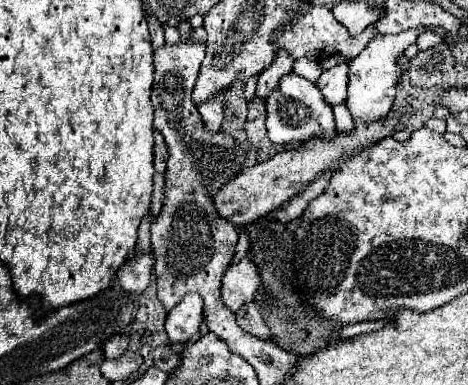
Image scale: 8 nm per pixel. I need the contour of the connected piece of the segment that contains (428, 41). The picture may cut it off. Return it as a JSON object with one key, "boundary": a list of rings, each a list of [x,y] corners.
{"boundary":[[[425,31],[423,34],[420,34],[417,39],[417,45],[420,49],[420,51],[425,51],[429,48],[433,48],[435,45],[442,42],[443,39],[439,37],[437,34]]]}

